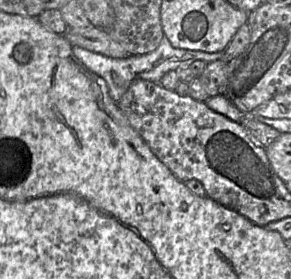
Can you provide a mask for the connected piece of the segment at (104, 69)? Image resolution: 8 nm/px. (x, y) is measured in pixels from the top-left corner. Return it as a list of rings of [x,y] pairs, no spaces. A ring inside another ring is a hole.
[[[163,31],[157,45],[153,49],[145,52],[128,52],[121,55],[111,55],[96,52],[92,49],[74,43],[70,43],[70,50],[88,69],[104,79],[108,87],[109,95],[116,103],[122,96],[126,88],[126,84],[133,78],[141,77],[152,81],[158,81],[166,71],[175,70],[182,65],[189,65],[193,60],[200,59],[205,62],[219,59],[225,60],[224,51],[206,52],[202,50],[175,48],[171,45]],[[115,74],[117,74],[117,77]]]

